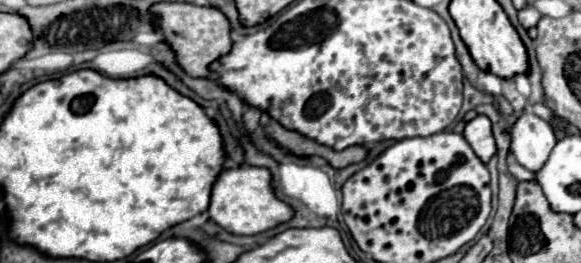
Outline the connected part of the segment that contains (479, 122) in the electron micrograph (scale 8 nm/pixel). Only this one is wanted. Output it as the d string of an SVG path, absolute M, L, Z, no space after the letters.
M477 116L471 122L467 122L463 136L471 144L475 154L481 158L481 162L487 164L495 156L497 146L491 130L491 120L487 116Z

